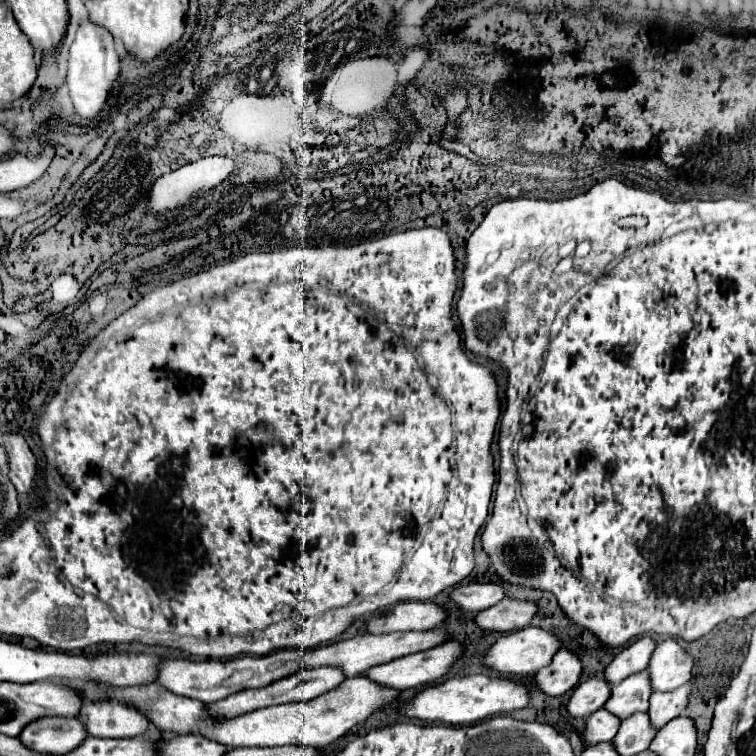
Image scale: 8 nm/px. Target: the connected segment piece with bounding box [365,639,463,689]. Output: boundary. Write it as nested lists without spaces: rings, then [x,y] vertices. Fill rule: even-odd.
[[[447,641],[439,647],[433,647],[429,651],[423,651],[423,653],[413,653],[413,655],[407,655],[407,657],[401,657],[401,659],[393,659],[385,665],[377,665],[377,667],[371,667],[365,677],[373,679],[375,683],[381,683],[385,687],[397,687],[397,689],[413,689],[413,687],[427,687],[427,685],[433,685],[437,683],[443,675],[449,673],[449,669],[453,667],[453,663],[461,657],[463,653],[463,643],[461,641]]]

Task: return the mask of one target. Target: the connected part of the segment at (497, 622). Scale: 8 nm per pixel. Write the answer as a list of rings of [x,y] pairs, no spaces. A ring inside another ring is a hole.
[[[505,597],[497,605],[477,613],[477,625],[485,631],[517,631],[531,623],[535,617],[537,603],[525,599]]]

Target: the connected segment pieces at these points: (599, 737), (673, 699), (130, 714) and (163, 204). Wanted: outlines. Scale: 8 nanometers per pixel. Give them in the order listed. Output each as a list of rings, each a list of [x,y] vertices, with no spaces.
[[[603,707],[587,719],[587,729],[583,733],[583,741],[587,745],[595,745],[599,741],[613,741],[615,733],[619,731],[619,725],[621,725],[621,719],[615,719],[615,715],[611,715]]]
[[[683,685],[671,693],[659,693],[655,691],[651,695],[651,707],[649,707],[649,717],[651,717],[651,723],[661,729],[665,723],[669,723],[671,719],[679,717],[687,703],[689,703],[689,697],[691,697],[691,685]]]
[[[83,703],[79,719],[87,725],[91,737],[135,737],[143,735],[149,727],[149,719],[135,707],[123,707],[123,703]]]
[[[205,157],[205,159],[199,159],[195,163],[183,165],[175,171],[171,171],[169,175],[163,175],[155,181],[155,185],[151,187],[151,195],[149,195],[149,211],[161,213],[165,209],[175,209],[179,205],[185,205],[191,201],[193,195],[219,185],[233,171],[235,171],[235,159],[227,159],[227,157]]]

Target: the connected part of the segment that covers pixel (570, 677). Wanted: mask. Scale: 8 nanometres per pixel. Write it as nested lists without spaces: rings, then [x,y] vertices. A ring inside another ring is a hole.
[[[561,649],[553,657],[551,665],[547,665],[541,671],[535,673],[535,681],[547,695],[561,697],[567,691],[577,687],[577,683],[581,679],[581,673],[583,673],[581,659],[575,653],[571,653],[567,649]]]

